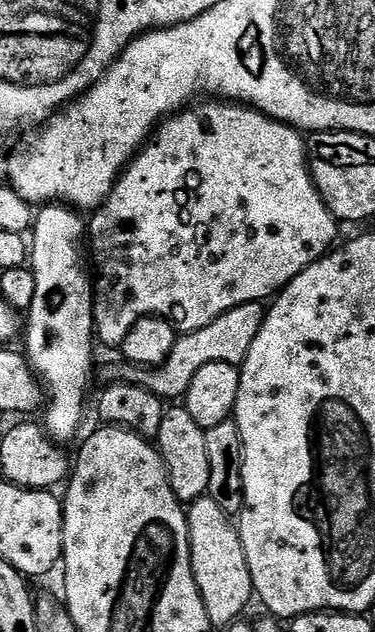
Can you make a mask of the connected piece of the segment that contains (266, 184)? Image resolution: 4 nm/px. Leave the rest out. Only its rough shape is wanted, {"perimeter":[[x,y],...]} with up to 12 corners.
{"perimeter":[[161,121],[88,220],[94,330],[182,334],[335,247],[303,133]]}

